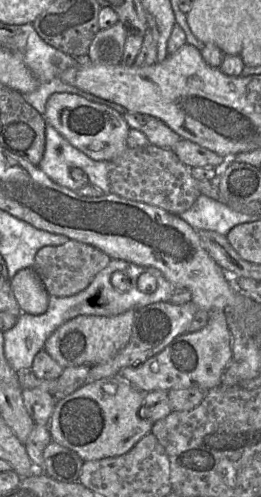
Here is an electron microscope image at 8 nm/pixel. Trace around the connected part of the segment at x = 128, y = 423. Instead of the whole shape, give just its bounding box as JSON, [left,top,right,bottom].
[48,376,154,462]

